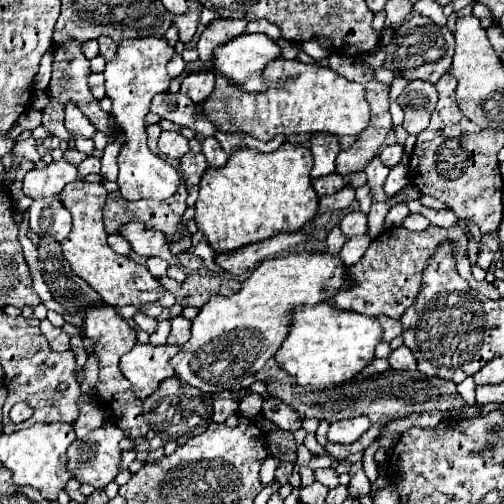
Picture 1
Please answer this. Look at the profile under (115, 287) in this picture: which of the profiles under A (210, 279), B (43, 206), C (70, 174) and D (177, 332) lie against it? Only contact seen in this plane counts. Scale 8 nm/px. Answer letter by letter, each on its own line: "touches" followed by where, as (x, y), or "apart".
A: touches (162, 285)
B: touches (70, 215)
C: touches (66, 184)
D: apart

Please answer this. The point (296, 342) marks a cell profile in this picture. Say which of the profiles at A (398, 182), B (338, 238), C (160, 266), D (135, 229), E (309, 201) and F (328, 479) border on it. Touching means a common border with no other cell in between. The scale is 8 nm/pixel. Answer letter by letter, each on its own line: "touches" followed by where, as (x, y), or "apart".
A: apart
B: apart
C: apart
D: apart
E: apart
F: apart

